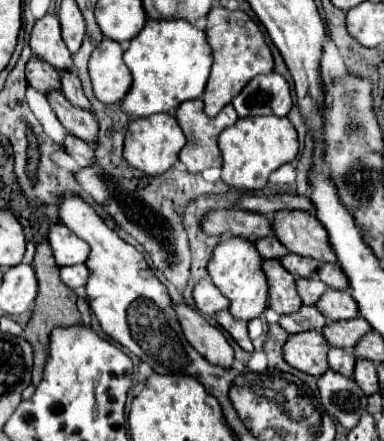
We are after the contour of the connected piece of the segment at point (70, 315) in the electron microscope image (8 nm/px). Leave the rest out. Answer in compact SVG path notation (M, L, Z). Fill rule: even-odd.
M47 239L39 241L39 245L37 245L37 253L35 253L35 259L33 259L33 269L35 269L35 275L37 275L39 291L37 291L37 297L35 297L33 317L29 319L29 323L25 327L25 339L33 345L33 355L35 355L33 383L37 385L41 381L41 375L43 375L43 363L45 363L45 357L47 357L49 333L57 325L75 325L75 323L79 323L81 315L75 307L75 301L77 301L75 291L59 279L59 265L55 265L55 257L53 257L53 251L51 251L51 245L49 245Z

